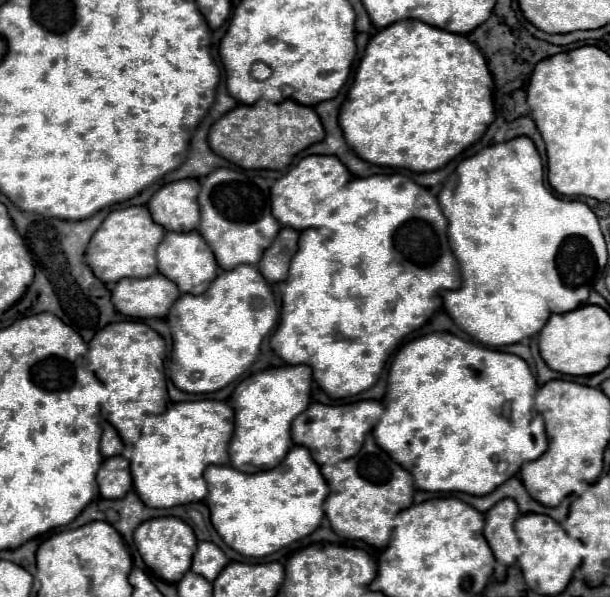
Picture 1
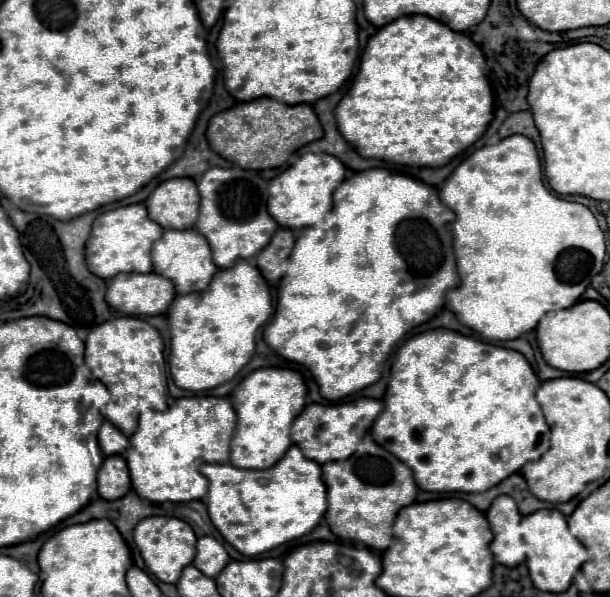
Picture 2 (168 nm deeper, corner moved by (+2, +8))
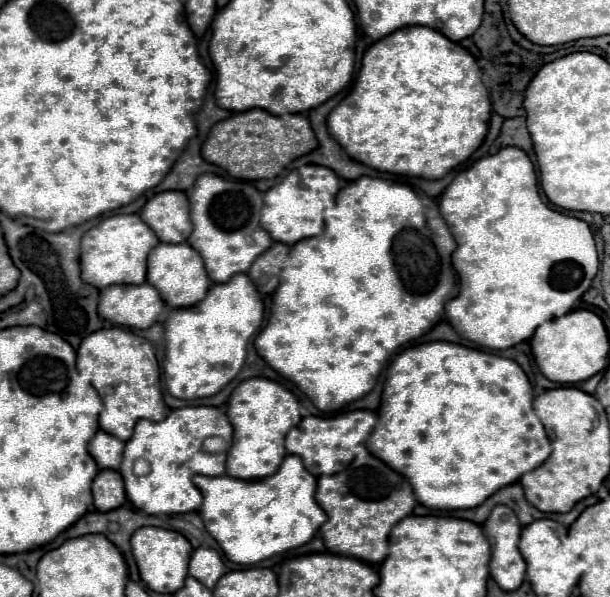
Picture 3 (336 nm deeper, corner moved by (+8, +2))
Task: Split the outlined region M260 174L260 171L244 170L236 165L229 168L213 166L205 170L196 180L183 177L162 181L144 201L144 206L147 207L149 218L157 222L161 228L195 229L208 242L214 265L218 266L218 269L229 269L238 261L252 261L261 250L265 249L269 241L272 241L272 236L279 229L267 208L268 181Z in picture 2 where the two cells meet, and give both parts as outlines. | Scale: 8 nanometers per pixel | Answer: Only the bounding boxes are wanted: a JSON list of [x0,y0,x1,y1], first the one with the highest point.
[[194,165,279,269],[144,177,200,229]]

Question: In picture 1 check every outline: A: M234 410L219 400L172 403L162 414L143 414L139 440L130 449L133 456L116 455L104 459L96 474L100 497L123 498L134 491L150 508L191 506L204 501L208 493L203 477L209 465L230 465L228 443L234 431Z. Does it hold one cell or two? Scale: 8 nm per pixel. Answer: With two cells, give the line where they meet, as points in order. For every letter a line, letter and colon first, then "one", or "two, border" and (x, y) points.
A: two, border (128, 457), (130, 473), (133, 489)

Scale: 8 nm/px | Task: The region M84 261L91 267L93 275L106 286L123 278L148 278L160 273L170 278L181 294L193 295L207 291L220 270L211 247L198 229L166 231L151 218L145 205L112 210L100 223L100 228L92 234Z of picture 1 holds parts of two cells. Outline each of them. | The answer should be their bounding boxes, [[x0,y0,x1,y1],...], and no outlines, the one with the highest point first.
[[84,205,165,286],[156,229,220,294]]

